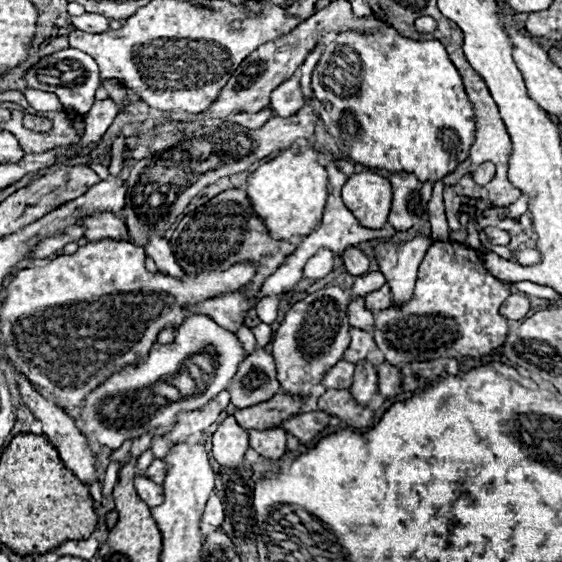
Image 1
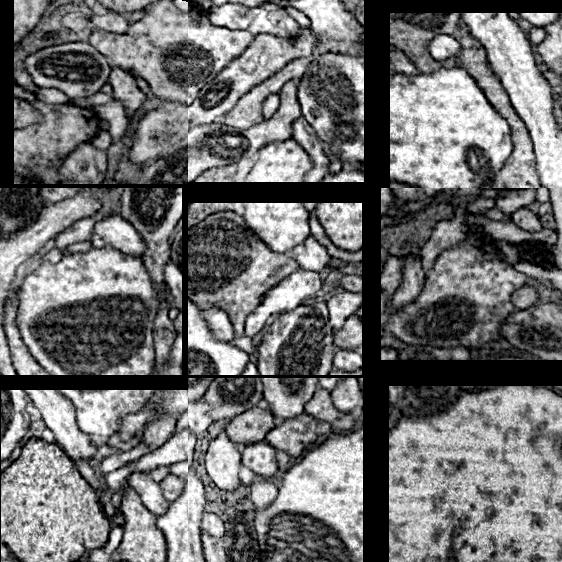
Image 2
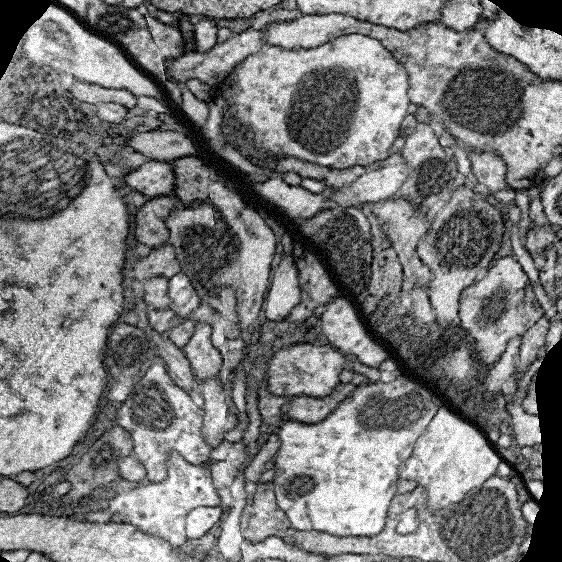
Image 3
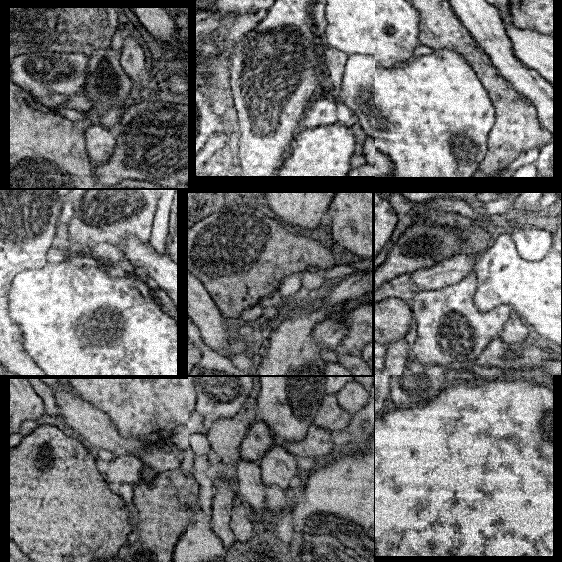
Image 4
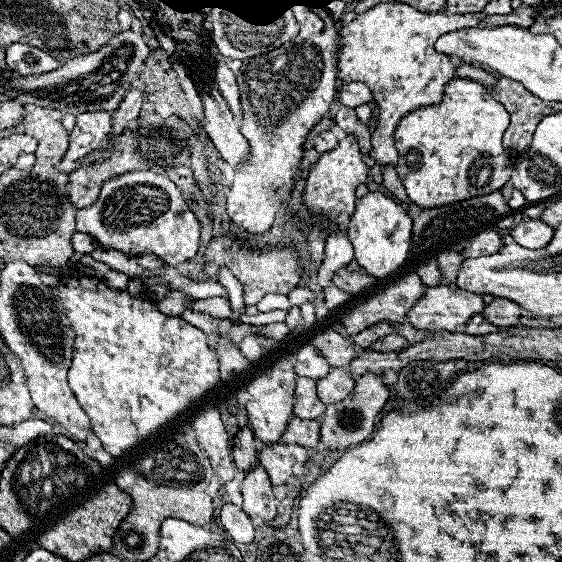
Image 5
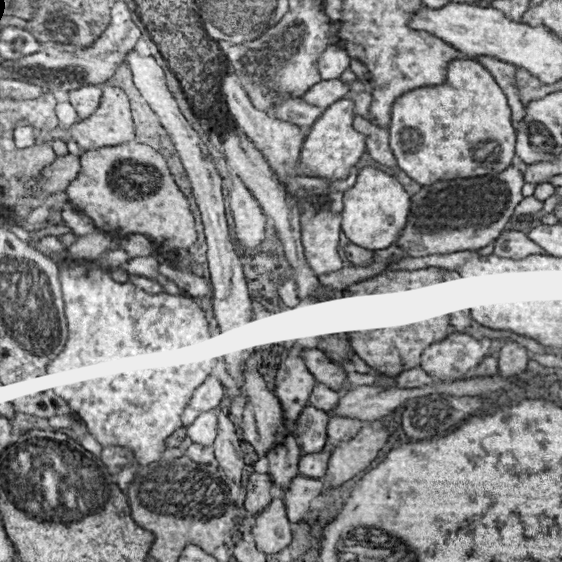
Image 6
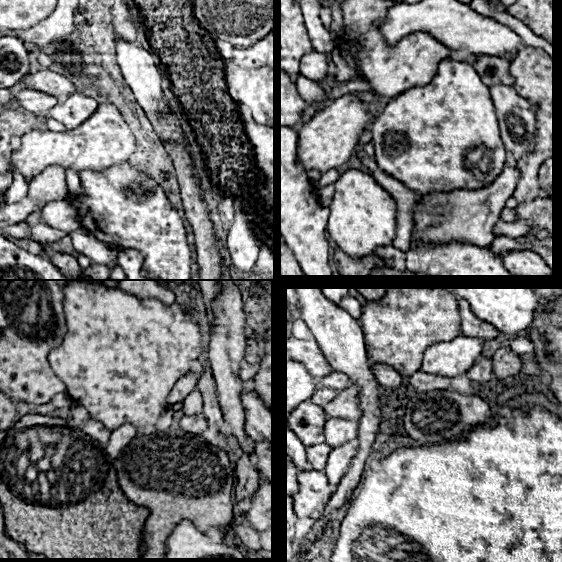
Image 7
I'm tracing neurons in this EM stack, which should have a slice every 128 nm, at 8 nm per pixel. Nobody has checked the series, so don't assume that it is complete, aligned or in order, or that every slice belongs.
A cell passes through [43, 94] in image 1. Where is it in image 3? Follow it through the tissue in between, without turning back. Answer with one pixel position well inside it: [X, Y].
[552, 167]

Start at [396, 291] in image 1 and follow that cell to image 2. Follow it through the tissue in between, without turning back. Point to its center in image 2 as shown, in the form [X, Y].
[414, 280]

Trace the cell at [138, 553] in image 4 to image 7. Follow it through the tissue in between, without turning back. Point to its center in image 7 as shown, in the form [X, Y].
[180, 476]

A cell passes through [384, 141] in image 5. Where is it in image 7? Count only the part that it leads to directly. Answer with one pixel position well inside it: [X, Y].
[413, 63]

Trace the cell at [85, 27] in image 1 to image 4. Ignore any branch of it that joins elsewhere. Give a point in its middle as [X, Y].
[133, 58]

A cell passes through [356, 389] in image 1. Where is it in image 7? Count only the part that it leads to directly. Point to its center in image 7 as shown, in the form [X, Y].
[338, 431]

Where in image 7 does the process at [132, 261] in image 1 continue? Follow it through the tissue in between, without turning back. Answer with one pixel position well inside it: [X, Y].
[124, 356]

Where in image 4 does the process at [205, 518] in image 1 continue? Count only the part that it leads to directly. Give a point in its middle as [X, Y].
[243, 528]

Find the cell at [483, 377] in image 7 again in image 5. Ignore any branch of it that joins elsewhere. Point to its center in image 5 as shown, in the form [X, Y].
[478, 325]

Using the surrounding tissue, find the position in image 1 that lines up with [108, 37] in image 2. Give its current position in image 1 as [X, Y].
[100, 40]

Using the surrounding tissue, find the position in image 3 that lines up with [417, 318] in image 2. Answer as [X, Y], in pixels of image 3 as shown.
[170, 375]

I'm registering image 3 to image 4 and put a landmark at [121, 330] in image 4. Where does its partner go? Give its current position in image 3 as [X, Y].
[312, 132]

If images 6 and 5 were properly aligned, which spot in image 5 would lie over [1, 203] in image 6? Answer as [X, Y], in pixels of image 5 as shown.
[5, 232]

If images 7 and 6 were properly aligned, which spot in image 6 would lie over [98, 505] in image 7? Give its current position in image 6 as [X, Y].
[111, 529]

